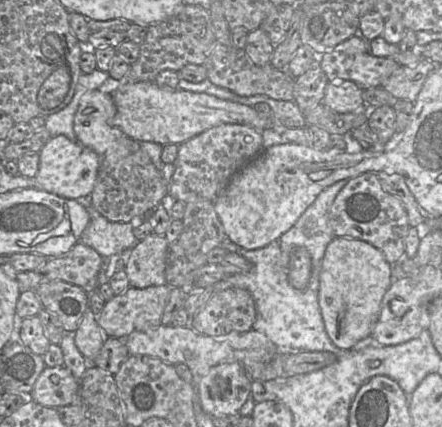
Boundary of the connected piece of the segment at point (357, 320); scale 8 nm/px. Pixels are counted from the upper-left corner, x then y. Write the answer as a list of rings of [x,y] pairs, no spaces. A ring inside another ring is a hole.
[[[335,237],[328,245],[320,273],[319,307],[326,332],[339,349],[350,350],[363,341],[370,341],[379,318],[382,299],[392,284],[392,265],[383,253],[371,244],[348,237]]]

